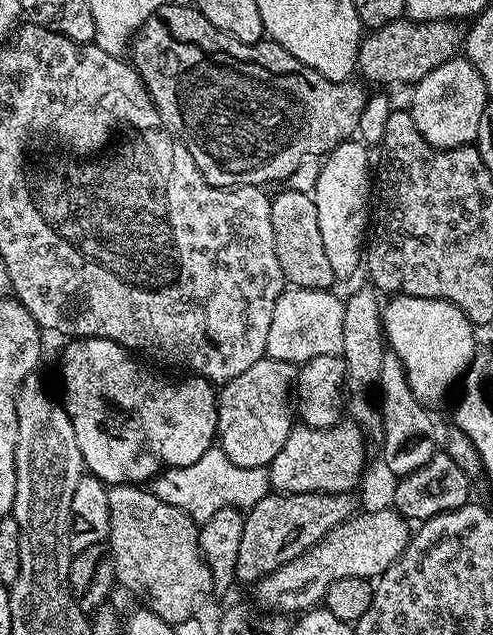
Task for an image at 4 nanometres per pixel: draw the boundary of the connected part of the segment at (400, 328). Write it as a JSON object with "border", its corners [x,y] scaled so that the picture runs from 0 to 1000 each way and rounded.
{"border":[[[799,465],[779,477],[779,534],[824,586],[838,624],[868,646],[884,646],[911,614],[945,591],[968,539],[966,515],[931,483],[890,471]]]}

